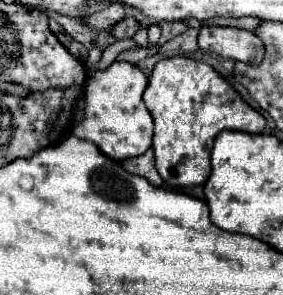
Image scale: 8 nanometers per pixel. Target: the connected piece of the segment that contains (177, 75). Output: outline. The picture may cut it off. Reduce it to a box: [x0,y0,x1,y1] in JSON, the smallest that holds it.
[143,56,265,188]

